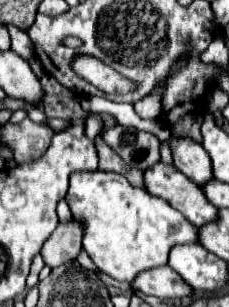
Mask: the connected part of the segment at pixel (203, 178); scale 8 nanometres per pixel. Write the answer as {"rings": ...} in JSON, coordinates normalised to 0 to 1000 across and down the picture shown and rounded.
{"rings":[[[773,443],[747,456],[747,476],[755,476],[755,534],[817,580],[834,580],[869,606],[930,586],[921,521],[878,469],[843,463],[834,450]]]}

